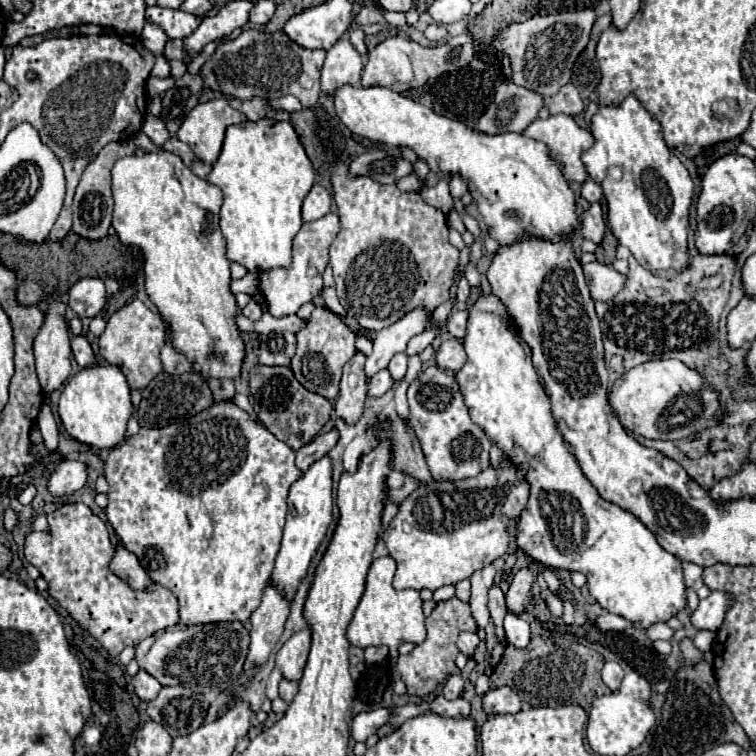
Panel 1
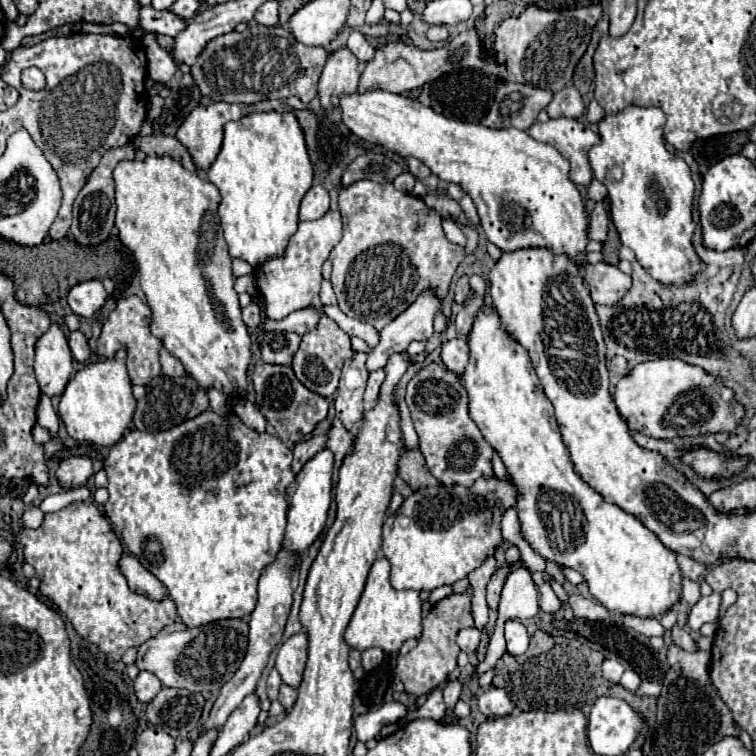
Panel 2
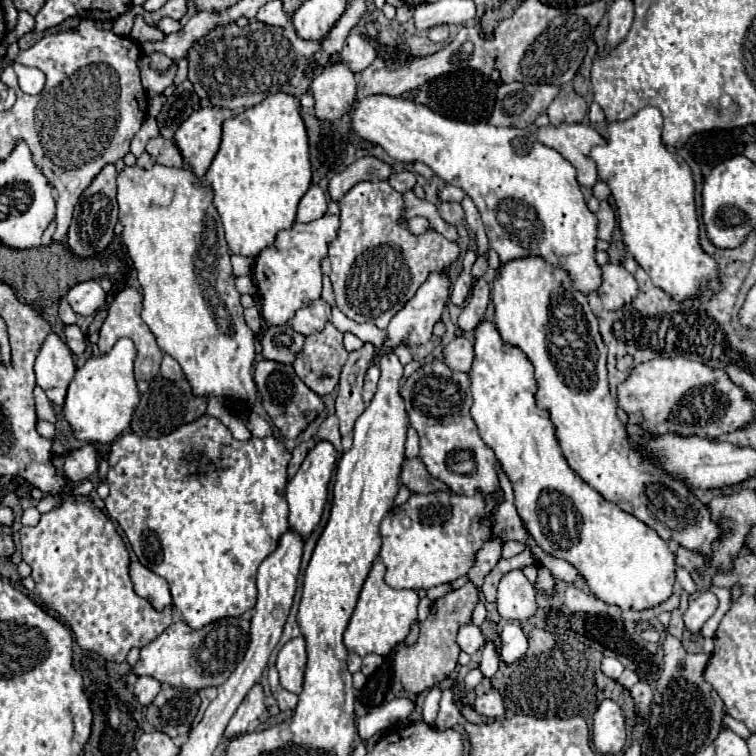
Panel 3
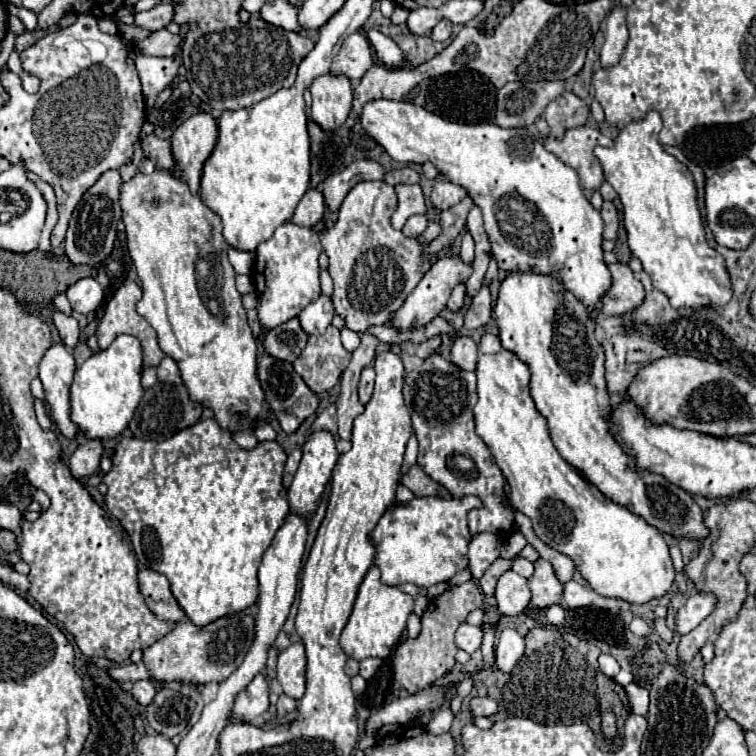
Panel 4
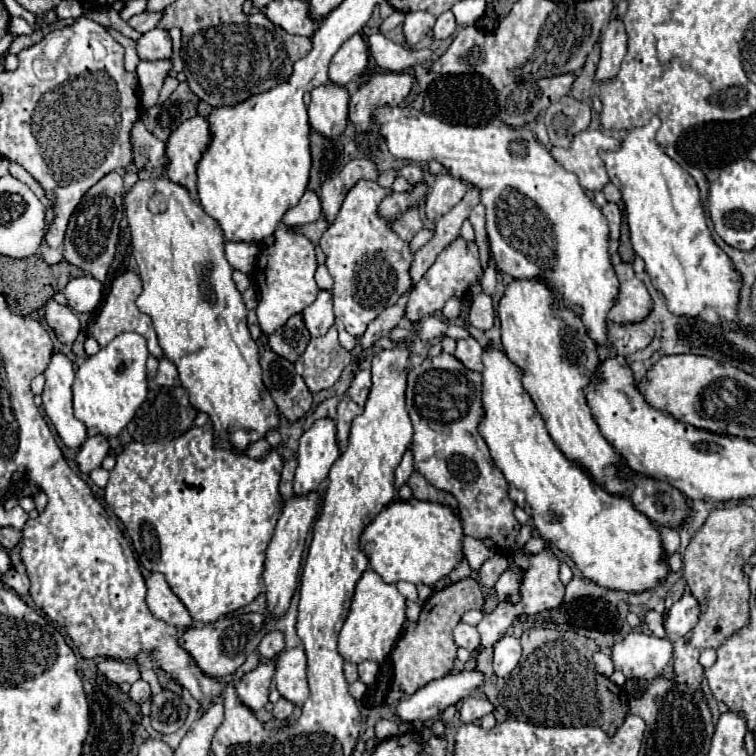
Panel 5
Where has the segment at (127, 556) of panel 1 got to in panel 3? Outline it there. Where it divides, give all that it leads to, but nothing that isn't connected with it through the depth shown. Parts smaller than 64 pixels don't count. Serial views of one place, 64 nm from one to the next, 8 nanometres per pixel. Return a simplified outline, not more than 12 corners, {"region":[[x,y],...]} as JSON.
{"region":[[136,560],[130,576],[136,594],[156,610],[172,608],[170,588],[162,576]]}

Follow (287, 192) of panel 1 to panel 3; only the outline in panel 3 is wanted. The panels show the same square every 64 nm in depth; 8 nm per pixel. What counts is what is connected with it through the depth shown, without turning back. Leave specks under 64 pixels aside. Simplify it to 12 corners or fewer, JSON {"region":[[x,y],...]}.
{"region":[[300,98],[222,124],[206,172],[226,242],[256,258],[310,188]]}

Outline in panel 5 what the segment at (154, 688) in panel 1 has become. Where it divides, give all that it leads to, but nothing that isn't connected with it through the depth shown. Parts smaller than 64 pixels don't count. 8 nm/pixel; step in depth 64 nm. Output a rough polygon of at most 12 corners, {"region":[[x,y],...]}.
{"region":[[136,680],[128,694],[136,704],[150,698],[150,684]]}

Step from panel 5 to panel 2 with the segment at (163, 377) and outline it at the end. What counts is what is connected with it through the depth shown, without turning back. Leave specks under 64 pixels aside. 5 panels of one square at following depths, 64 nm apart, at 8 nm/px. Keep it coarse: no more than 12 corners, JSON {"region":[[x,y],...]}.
{"region":[[160,352],[162,372],[170,378],[184,376],[186,370],[178,358]]}

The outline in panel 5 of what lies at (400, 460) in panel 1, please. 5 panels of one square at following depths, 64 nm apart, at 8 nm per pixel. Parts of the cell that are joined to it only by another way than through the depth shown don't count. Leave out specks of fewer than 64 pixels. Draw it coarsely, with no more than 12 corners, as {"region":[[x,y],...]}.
{"region":[[418,472],[408,486],[416,500],[446,504],[458,514],[452,494],[430,486]]}

